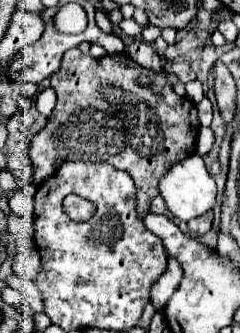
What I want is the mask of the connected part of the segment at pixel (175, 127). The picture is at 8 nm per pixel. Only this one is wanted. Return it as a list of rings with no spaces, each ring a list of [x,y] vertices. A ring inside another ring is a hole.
[[[72,48],[64,54],[62,58],[62,66],[58,72],[52,74],[50,78],[50,88],[56,92],[58,96],[58,102],[56,102],[56,108],[54,108],[54,114],[48,118],[48,124],[32,138],[32,144],[30,144],[30,160],[32,160],[32,166],[34,166],[34,182],[40,184],[44,182],[46,178],[50,178],[50,174],[54,174],[54,160],[60,156],[62,160],[90,160],[90,162],[106,162],[106,164],[112,164],[114,168],[120,168],[120,170],[126,170],[132,178],[134,178],[134,184],[136,184],[136,212],[138,212],[138,218],[142,220],[152,198],[158,194],[158,178],[162,176],[162,170],[166,170],[166,166],[174,166],[174,162],[180,162],[182,158],[190,156],[194,150],[196,150],[196,128],[198,128],[198,122],[196,122],[196,106],[194,102],[188,102],[188,98],[182,98],[182,96],[176,96],[174,90],[172,90],[172,84],[168,82],[166,78],[166,72],[152,72],[152,70],[146,70],[142,66],[138,66],[134,60],[130,60],[126,54],[106,54],[104,58],[96,60],[88,54],[82,54],[78,48]],[[136,76],[150,76],[154,78],[154,86],[152,88],[142,88],[134,82]]]

